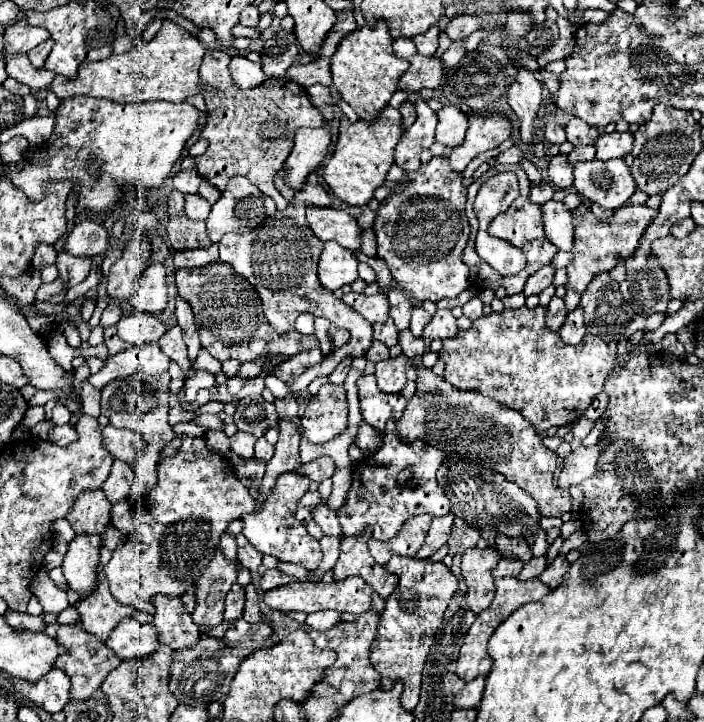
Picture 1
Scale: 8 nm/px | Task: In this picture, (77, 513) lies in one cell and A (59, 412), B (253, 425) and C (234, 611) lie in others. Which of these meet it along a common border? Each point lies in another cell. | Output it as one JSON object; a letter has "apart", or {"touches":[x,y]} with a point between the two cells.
{"A":"apart","B":"apart","C":"apart"}

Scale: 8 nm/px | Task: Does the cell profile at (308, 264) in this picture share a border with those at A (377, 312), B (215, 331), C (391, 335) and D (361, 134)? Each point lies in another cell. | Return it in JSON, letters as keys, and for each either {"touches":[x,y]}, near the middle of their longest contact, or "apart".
{"A":{"touches":[356,311]},"B":{"touches":[255,291]},"C":{"touches":[372,333]},"D":{"touches":[330,193]}}

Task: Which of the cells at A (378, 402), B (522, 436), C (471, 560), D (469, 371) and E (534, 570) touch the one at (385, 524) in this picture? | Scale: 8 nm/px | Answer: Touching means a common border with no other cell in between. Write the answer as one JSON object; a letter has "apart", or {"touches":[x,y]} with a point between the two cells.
{"A":{"touches":[386,423]},"B":{"touches":[416,439]},"C":"apart","D":"apart","E":"apart"}

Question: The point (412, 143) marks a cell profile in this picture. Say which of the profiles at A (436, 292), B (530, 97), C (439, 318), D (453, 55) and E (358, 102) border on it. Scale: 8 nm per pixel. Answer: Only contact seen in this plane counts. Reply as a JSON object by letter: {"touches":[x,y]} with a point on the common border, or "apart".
{"A":{"touches":[413,170]},"B":"apart","C":"apart","D":"apart","E":"apart"}

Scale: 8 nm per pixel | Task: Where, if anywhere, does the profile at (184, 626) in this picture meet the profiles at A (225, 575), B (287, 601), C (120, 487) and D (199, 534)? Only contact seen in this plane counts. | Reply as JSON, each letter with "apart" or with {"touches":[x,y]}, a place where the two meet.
{"A":{"touches":[194,621]},"B":"apart","C":"apart","D":{"touches":[164,594]}}

